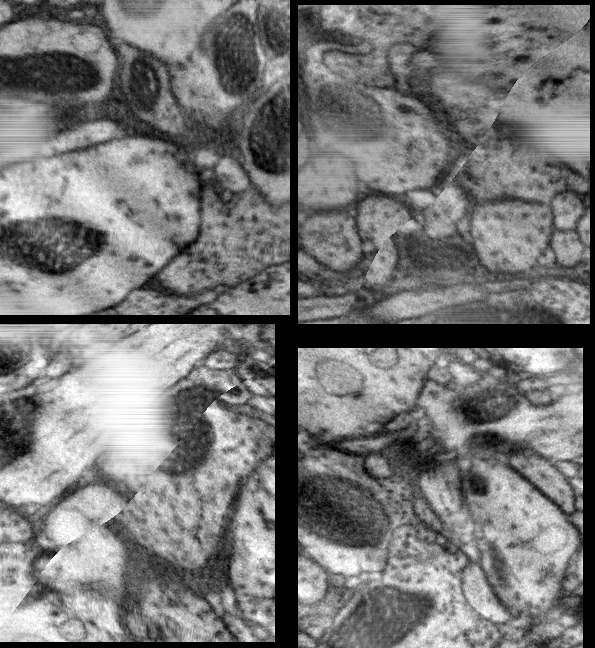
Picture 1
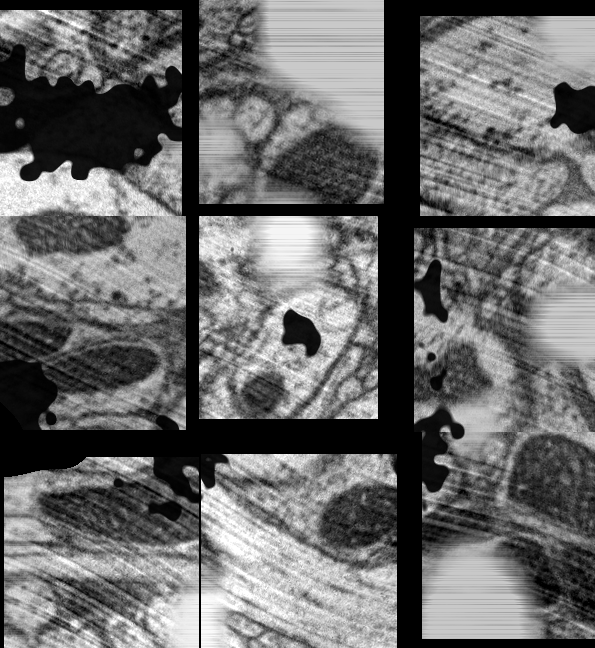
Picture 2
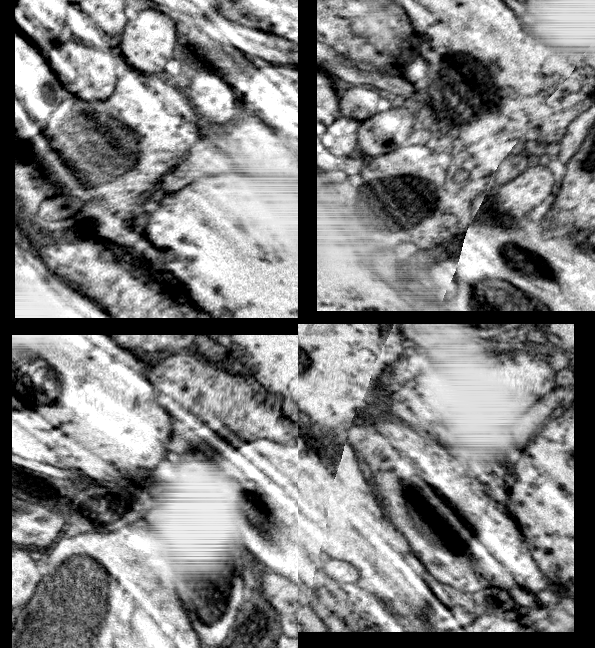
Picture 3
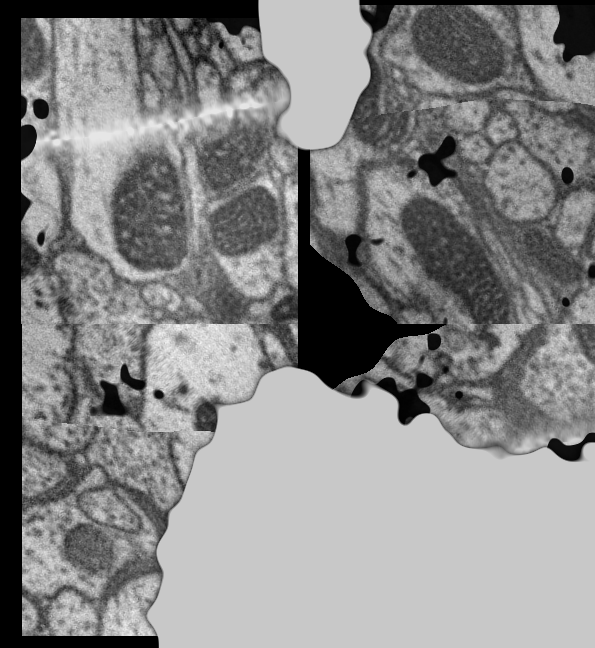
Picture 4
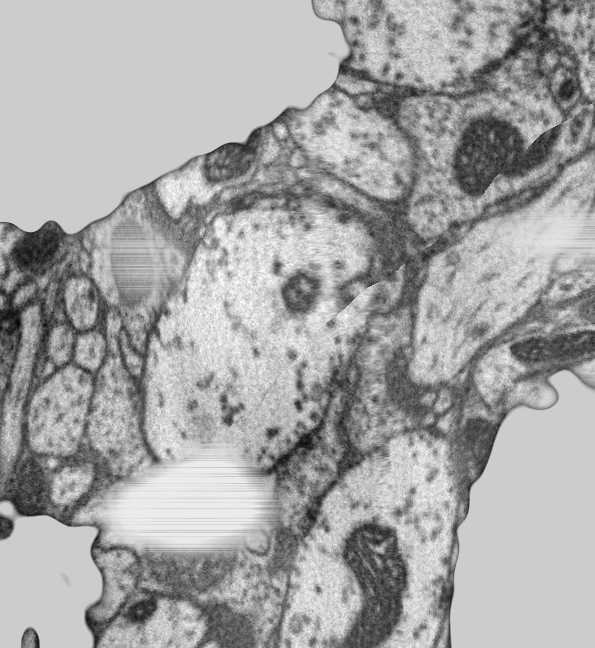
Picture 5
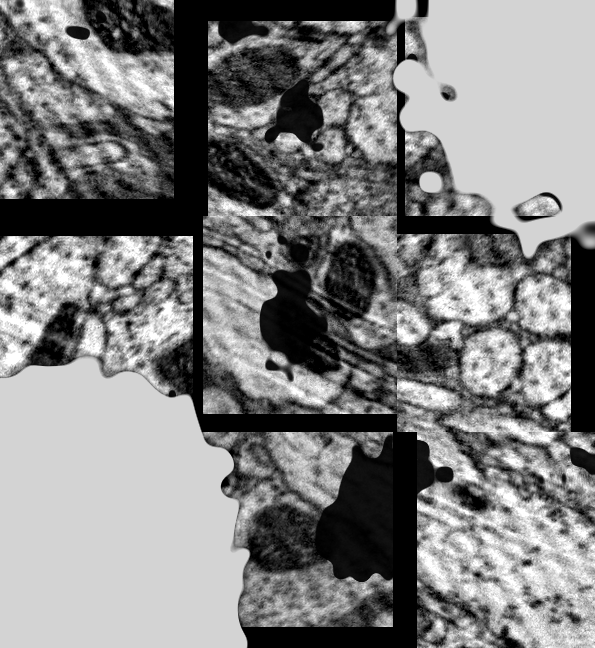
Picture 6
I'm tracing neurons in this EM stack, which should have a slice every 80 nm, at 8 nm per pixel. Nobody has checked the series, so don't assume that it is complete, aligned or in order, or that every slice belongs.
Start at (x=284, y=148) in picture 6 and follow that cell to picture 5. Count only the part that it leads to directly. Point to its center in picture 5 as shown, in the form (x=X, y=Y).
(x=80, y=298)

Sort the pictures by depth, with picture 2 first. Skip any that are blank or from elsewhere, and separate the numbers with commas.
2, 4, 1, 6, 3, 5

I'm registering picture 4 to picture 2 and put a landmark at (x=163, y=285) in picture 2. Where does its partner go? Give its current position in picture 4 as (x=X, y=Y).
(x=228, y=336)

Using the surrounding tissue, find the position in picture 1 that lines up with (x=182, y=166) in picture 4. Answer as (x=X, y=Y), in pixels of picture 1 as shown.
(x=24, y=382)

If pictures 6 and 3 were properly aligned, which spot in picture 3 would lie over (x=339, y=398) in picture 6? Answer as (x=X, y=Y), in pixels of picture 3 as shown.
(x=239, y=455)

